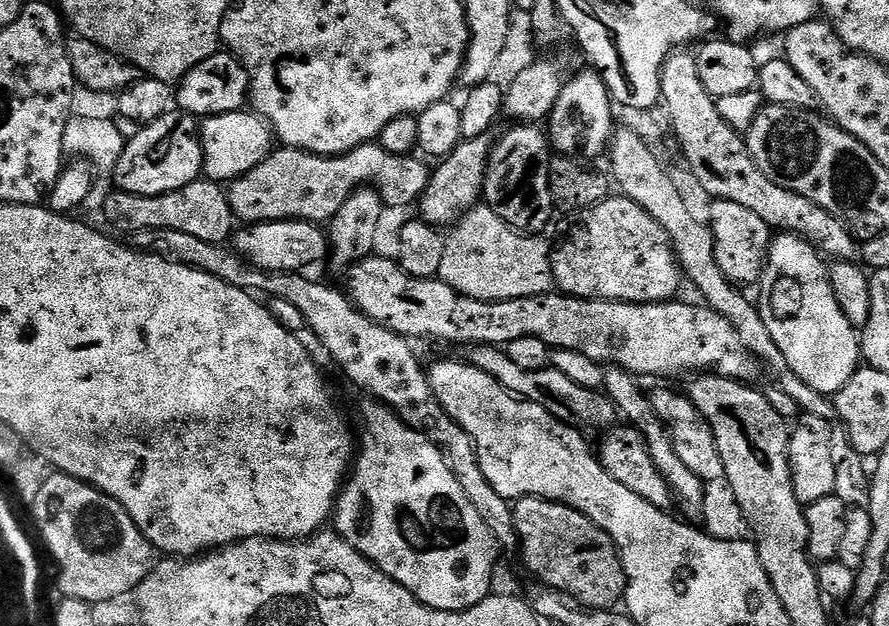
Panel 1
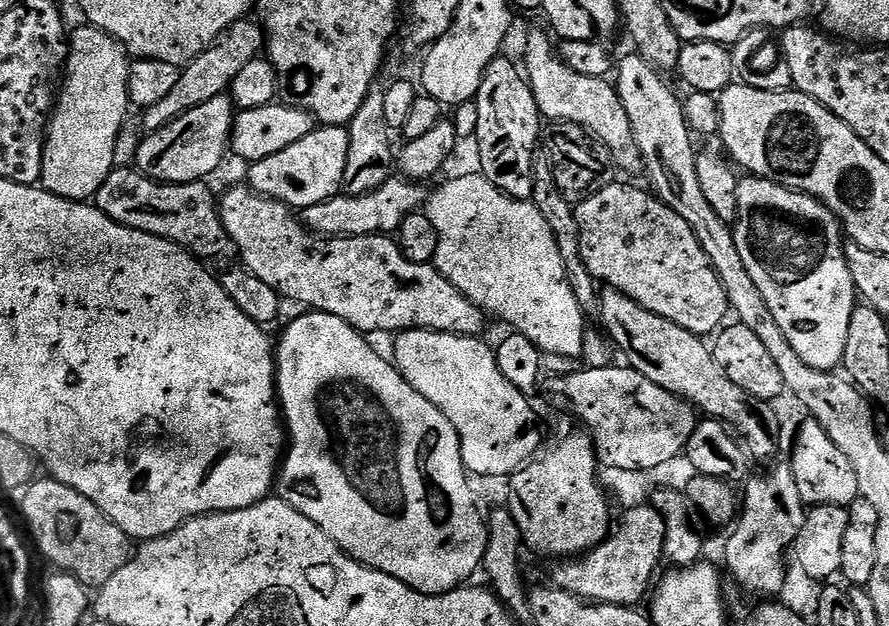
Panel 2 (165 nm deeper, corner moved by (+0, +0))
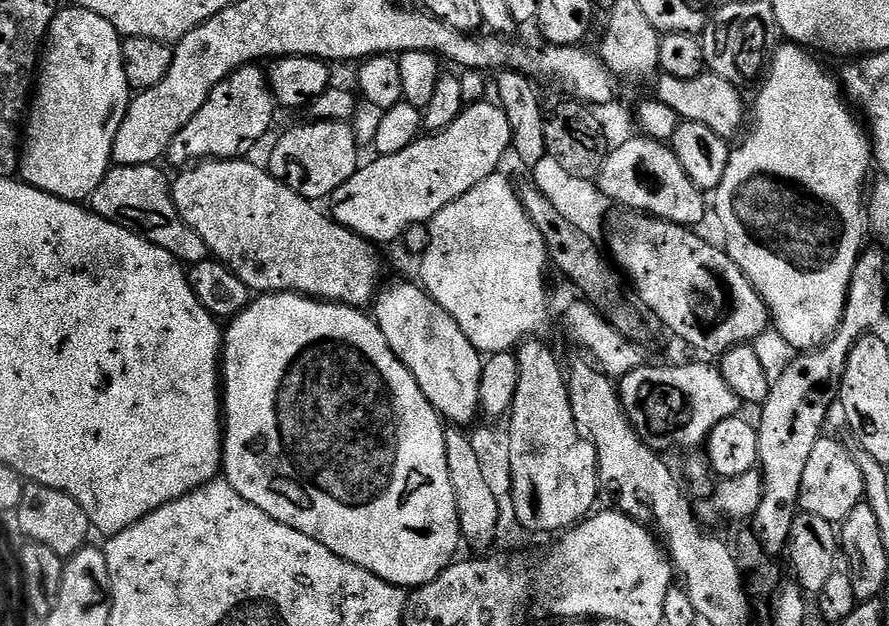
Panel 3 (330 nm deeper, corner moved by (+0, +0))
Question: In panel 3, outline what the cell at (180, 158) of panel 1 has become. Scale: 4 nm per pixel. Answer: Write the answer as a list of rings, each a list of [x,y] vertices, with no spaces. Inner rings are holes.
[[[247,64],[230,74],[206,98],[202,110],[182,126],[182,130],[170,142],[166,160],[179,166],[188,166],[201,160],[235,160],[249,155],[248,151],[272,128],[272,119],[278,113],[276,98],[268,82],[265,69]]]

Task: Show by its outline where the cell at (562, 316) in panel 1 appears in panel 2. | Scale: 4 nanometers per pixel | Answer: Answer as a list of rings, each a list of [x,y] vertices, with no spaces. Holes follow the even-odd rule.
[[[247,186],[232,188],[224,197],[221,195],[218,207],[231,247],[240,251],[239,263],[262,278],[262,282],[285,301],[297,300],[305,304],[305,309],[334,314],[334,318],[342,318],[342,322],[365,334],[399,334],[421,328],[427,332],[449,332],[459,336],[481,335],[486,314],[466,299],[435,266],[410,262],[391,235],[317,238],[300,227],[287,204],[259,196]]]

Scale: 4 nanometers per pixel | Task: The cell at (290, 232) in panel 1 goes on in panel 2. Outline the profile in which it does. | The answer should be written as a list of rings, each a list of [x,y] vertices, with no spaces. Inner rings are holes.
[[[389,178],[382,186],[378,186],[373,192],[367,192],[361,196],[345,196],[337,194],[326,202],[318,202],[318,206],[310,206],[303,209],[302,224],[308,232],[320,238],[335,238],[337,236],[378,236],[392,234],[399,229],[402,221],[408,215],[417,211],[420,204],[426,200],[419,183],[407,178]]]

